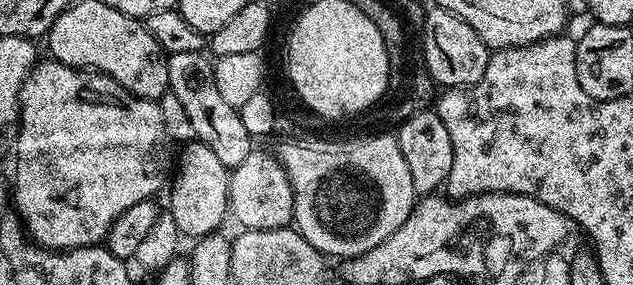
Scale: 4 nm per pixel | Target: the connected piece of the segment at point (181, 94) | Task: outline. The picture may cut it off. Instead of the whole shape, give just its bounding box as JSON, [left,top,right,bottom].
[166,52,252,170]

